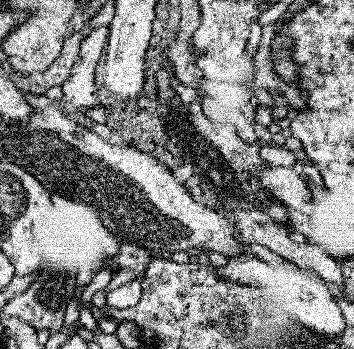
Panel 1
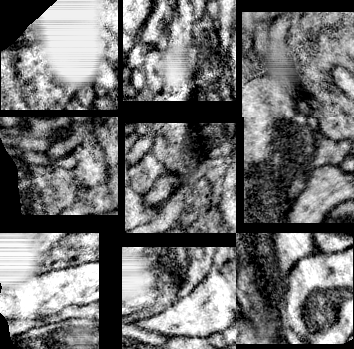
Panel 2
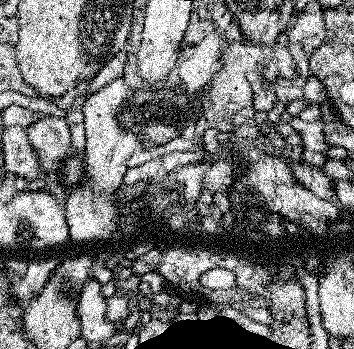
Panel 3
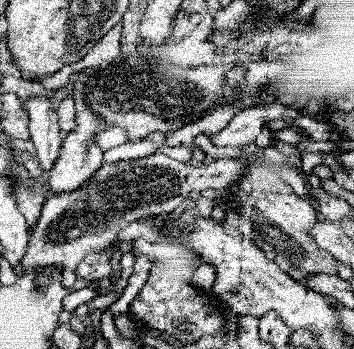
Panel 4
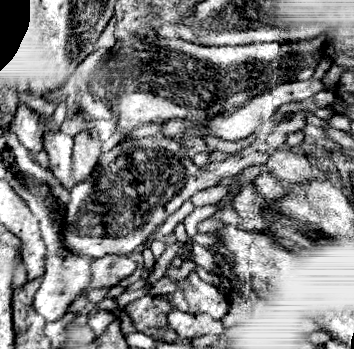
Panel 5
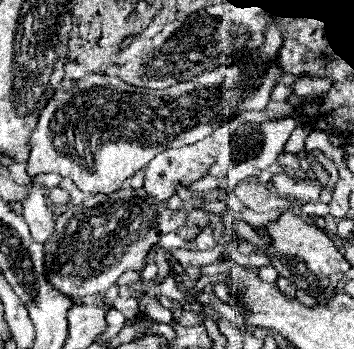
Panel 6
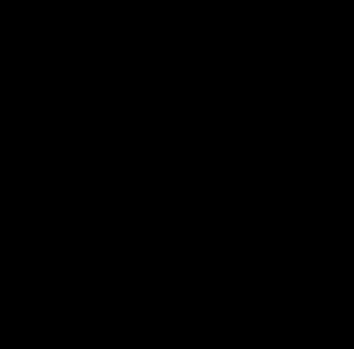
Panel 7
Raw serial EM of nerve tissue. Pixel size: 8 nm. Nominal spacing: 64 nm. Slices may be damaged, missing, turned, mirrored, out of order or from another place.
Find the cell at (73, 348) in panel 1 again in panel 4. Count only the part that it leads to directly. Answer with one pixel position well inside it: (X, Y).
(46, 302)

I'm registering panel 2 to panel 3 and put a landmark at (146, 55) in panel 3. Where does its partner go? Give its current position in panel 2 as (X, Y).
(93, 290)

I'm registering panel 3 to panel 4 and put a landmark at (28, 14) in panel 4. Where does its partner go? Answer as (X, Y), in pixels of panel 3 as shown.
(36, 45)

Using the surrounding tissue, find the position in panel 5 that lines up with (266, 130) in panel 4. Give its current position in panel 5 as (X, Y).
(277, 110)

